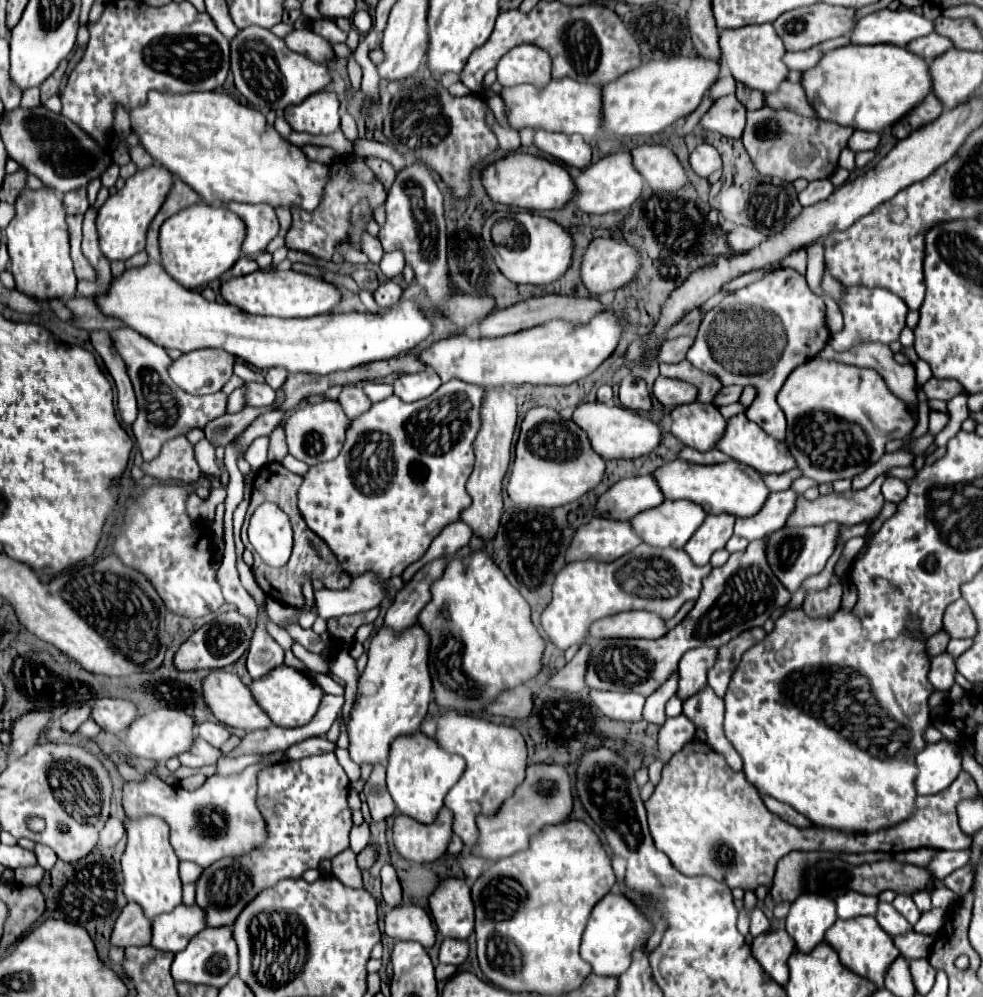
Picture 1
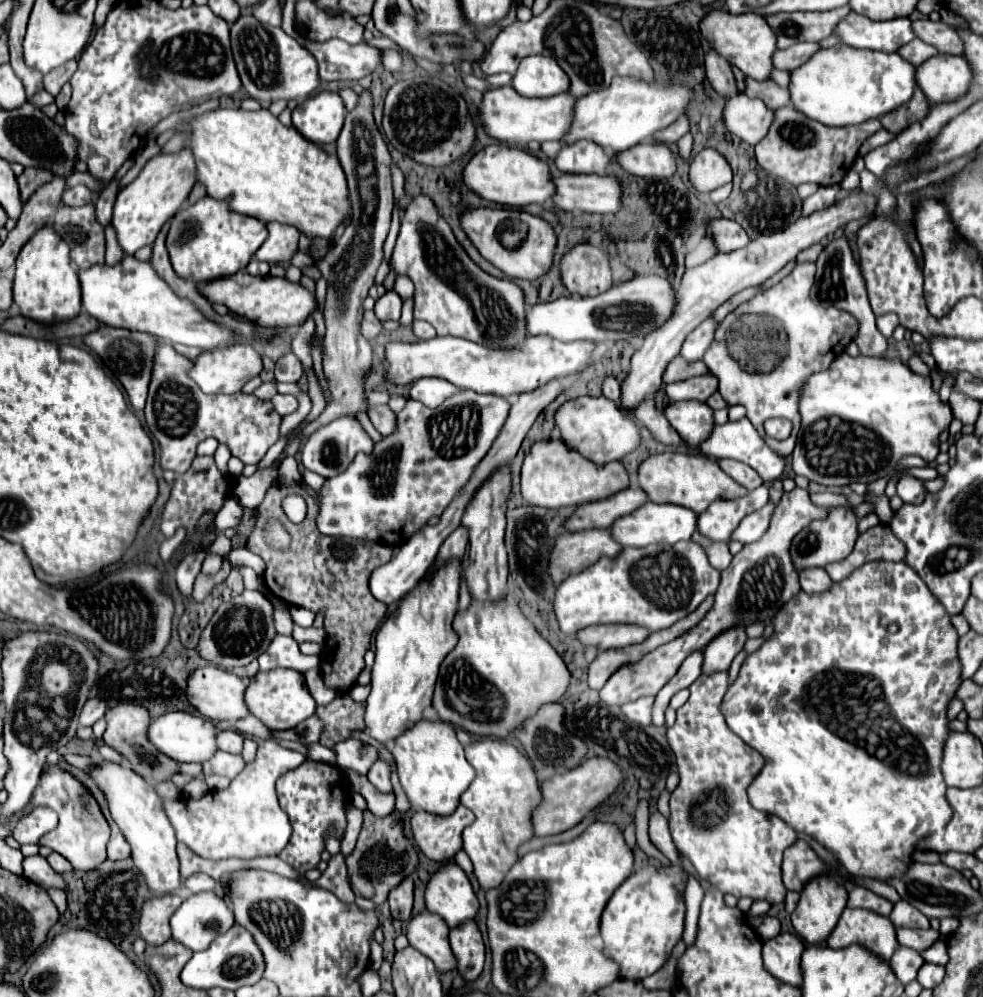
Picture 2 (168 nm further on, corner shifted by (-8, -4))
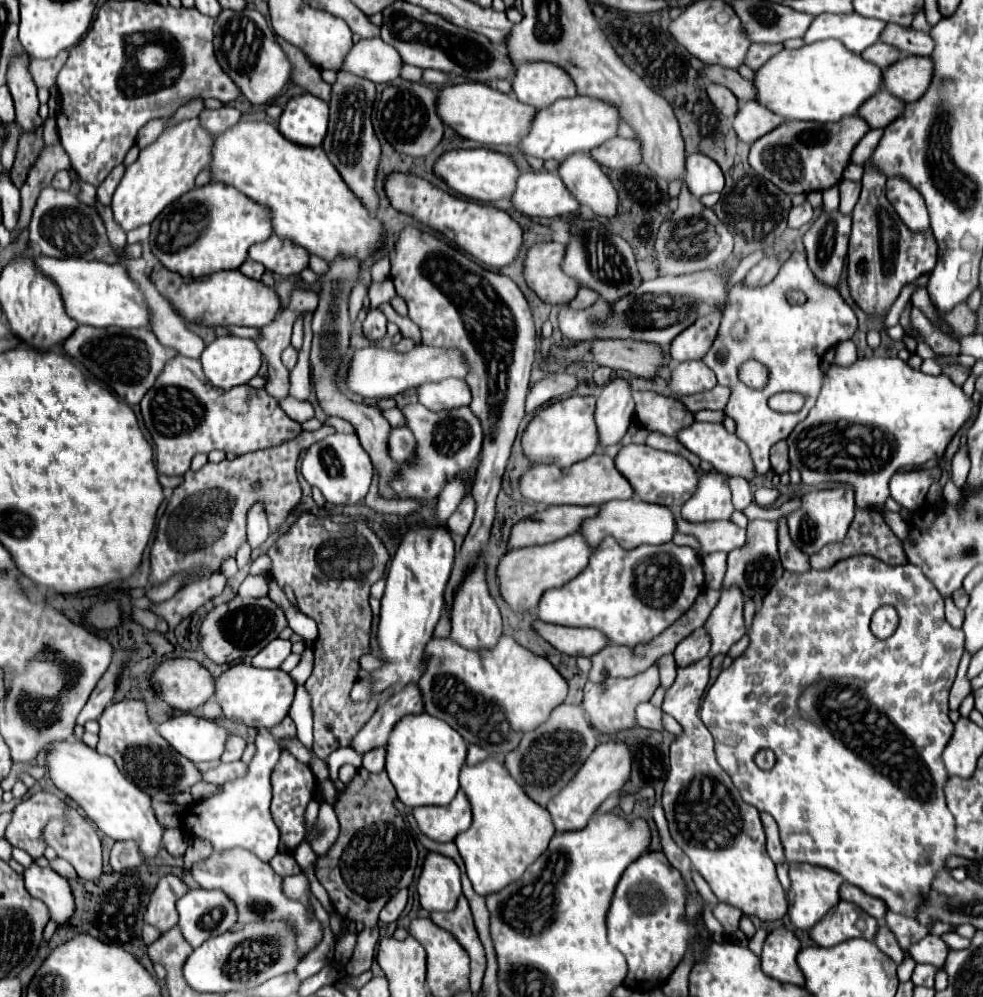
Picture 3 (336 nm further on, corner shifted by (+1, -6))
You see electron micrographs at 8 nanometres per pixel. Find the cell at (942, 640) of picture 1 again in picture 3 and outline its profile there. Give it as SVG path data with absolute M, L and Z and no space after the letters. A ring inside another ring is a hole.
M947 596L947 600L945 600L945 616L947 616L947 622L949 622L953 628L961 628L961 626L963 626L965 612L955 606L955 602L951 600L951 596Z

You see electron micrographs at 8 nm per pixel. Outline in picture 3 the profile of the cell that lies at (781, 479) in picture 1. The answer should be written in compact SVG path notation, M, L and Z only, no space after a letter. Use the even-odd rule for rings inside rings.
M729 478L729 488L733 492L733 506L735 510L743 510L753 502L753 494L749 490L749 484L745 478Z

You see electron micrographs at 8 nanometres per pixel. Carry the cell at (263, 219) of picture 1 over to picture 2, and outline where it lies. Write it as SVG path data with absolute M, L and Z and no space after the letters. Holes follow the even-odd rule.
M266 222L266 228L268 228L268 238L258 248L256 258L264 260L268 264L288 262L290 256L298 248L298 236L300 236L300 232L294 226L280 224L280 222Z

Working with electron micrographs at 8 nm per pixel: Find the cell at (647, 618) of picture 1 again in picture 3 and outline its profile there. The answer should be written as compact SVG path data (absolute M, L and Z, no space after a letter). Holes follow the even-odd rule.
M535 620L533 630L545 638L553 648L557 648L563 654L569 656L587 656L591 658L601 650L601 646L607 646L609 640L591 628L569 628L569 626L557 626L549 622Z

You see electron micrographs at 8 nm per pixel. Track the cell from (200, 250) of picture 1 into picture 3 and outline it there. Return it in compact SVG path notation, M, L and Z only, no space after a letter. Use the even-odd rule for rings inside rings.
M209 182L185 192L151 222L151 250L165 268L199 278L239 268L247 260L249 246L265 242L271 234L271 212L265 204L253 202L223 182Z

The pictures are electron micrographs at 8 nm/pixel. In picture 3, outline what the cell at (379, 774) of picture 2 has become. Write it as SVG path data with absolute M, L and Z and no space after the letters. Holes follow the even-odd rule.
M385 746L381 748L373 748L365 754L363 758L363 766L369 770L369 772L381 772L385 768Z

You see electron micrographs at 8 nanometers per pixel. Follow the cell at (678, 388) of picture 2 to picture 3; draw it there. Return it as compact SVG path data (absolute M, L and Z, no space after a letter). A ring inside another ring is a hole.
M689 360L675 364L671 370L669 390L679 394L697 394L717 386L713 370L703 360Z

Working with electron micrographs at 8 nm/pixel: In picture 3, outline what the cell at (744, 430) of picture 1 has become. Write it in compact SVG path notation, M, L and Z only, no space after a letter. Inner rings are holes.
M693 422L679 430L677 440L713 468L731 476L753 478L753 464L747 446L735 434L729 434L723 424Z

